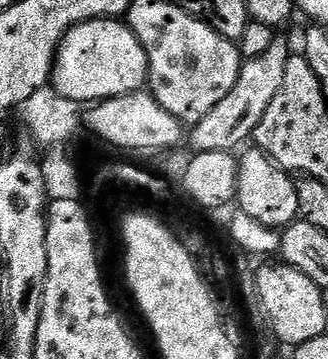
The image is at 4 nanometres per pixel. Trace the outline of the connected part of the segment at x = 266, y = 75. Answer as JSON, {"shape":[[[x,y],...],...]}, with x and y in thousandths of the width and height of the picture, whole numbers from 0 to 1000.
{"shape":[[[845,103],[832,125],[820,125],[820,136],[796,148],[796,159],[750,167],[723,214],[723,237],[710,237],[710,248],[698,248],[698,262],[677,281],[662,281],[662,292],[649,292],[640,315],[613,326],[613,337],[579,357],[579,418],[595,426],[726,423],[744,407],[738,398],[750,387],[756,396],[774,379],[796,326],[808,326],[808,304],[820,304],[832,270],[845,270],[845,248],[857,248],[857,226],[869,226],[869,181],[890,150],[890,134],[875,134],[863,103]]]}

